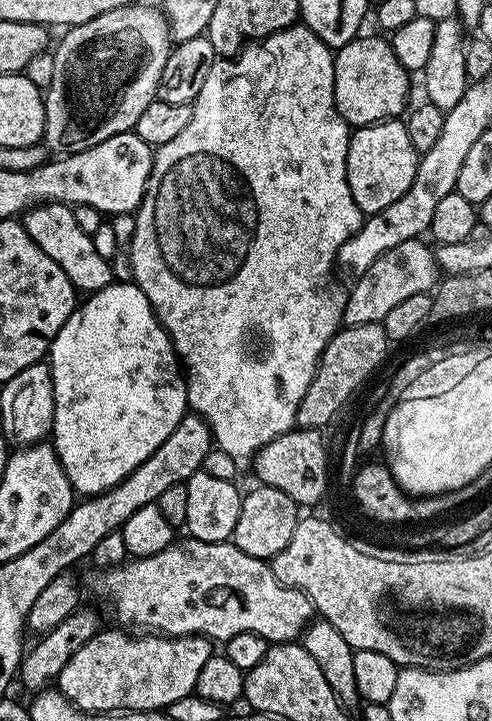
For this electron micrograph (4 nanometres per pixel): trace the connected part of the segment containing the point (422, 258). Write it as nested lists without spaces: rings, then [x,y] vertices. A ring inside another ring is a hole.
[[[417,238],[410,242],[398,242],[394,250],[386,250],[366,271],[359,273],[355,278],[356,285],[352,293],[347,293],[344,302],[343,323],[351,326],[354,324],[379,324],[384,321],[386,314],[413,294],[431,293],[437,287],[442,273],[436,265],[436,253],[431,247],[424,245],[423,239]]]

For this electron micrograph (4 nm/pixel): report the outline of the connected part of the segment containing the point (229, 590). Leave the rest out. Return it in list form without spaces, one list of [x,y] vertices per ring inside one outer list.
[[[191,538],[177,539],[166,550],[162,550],[153,556],[142,556],[139,558],[129,559],[118,568],[97,571],[97,576],[92,576],[88,580],[88,588],[96,596],[101,596],[104,600],[112,603],[112,608],[116,611],[116,620],[121,629],[124,630],[143,630],[148,634],[163,634],[165,636],[203,636],[213,642],[223,642],[234,638],[234,634],[246,634],[253,632],[270,642],[296,642],[301,639],[302,633],[313,623],[314,609],[310,598],[305,592],[299,592],[297,588],[287,588],[274,578],[271,567],[265,561],[258,558],[250,558],[250,554],[242,554],[236,545],[231,542],[215,544],[214,542],[202,542]]]

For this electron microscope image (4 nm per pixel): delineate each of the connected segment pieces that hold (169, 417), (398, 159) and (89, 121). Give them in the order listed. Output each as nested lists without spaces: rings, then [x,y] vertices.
[[[113,282],[102,290],[91,293],[85,299],[88,301],[85,304],[83,301],[76,311],[70,314],[66,326],[62,326],[62,330],[58,330],[50,349],[50,367],[54,382],[54,422],[50,433],[50,443],[56,449],[58,458],[66,470],[66,478],[70,478],[73,493],[84,498],[98,496],[101,492],[110,490],[115,484],[127,478],[135,468],[142,466],[142,462],[146,462],[146,458],[150,458],[150,454],[154,454],[154,450],[158,450],[158,446],[162,446],[162,442],[166,442],[166,438],[170,438],[174,426],[178,426],[180,419],[189,411],[186,376],[182,371],[182,364],[177,357],[176,348],[168,337],[168,331],[160,325],[160,320],[154,314],[142,289],[134,282],[127,283]]]
[[[399,119],[357,127],[348,138],[346,178],[361,213],[386,210],[390,202],[398,202],[398,198],[410,190],[410,182],[414,182],[417,163],[418,154],[414,146],[410,146],[410,134],[406,134],[406,126]]]
[[[136,2],[118,10],[106,10],[106,14],[98,14],[90,22],[67,29],[63,35],[60,45],[52,52],[54,78],[50,78],[50,86],[43,93],[42,140],[52,154],[85,152],[90,146],[98,146],[98,142],[106,142],[106,138],[114,138],[114,134],[133,131],[138,118],[142,118],[142,110],[156,99],[162,66],[166,66],[166,58],[174,47],[172,35],[168,33],[168,17],[163,11]]]

